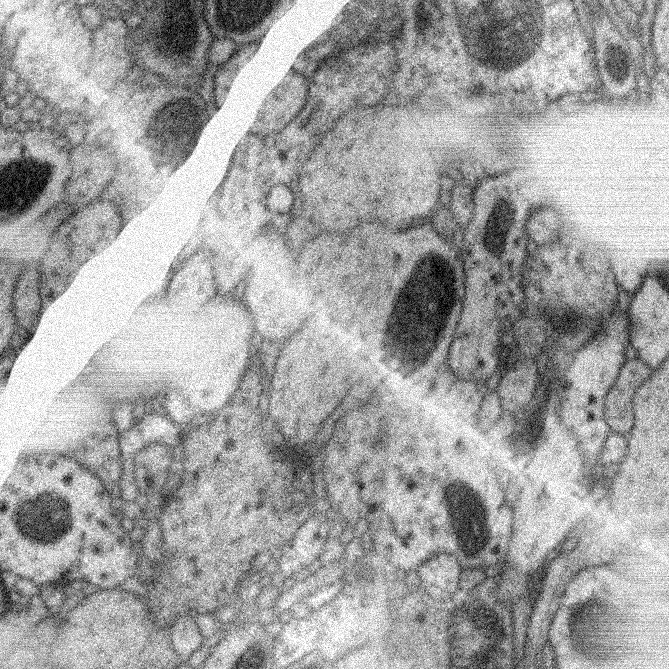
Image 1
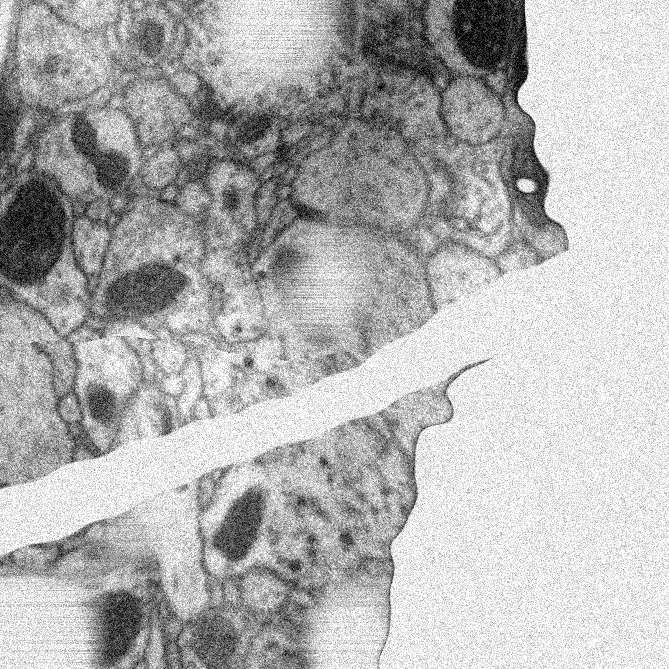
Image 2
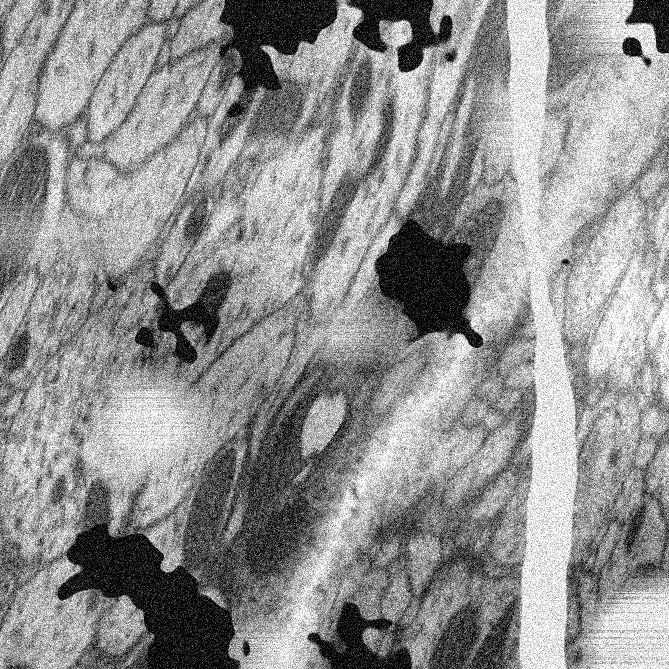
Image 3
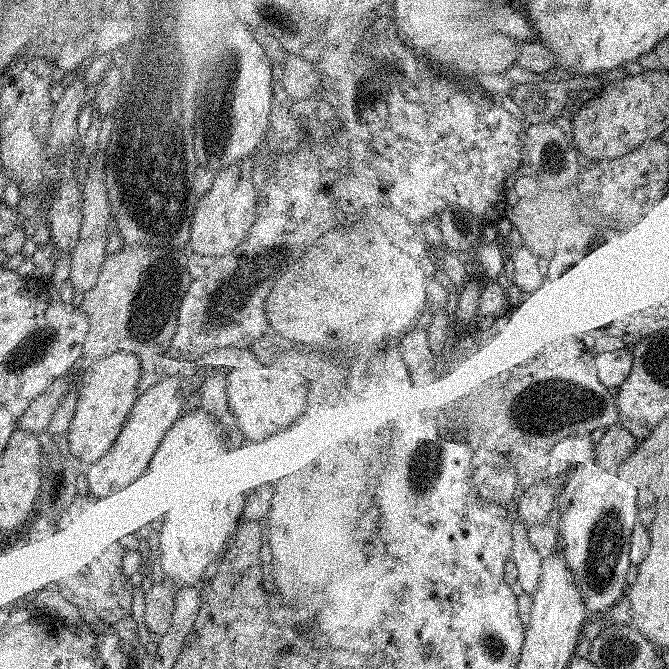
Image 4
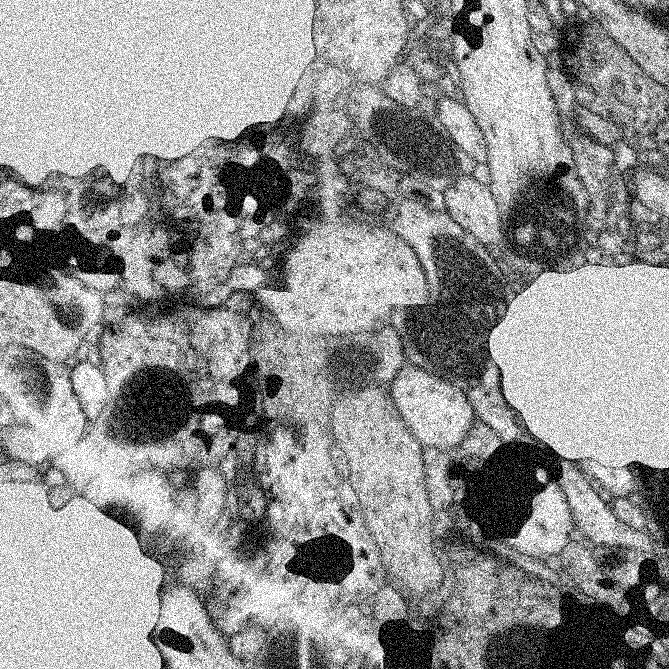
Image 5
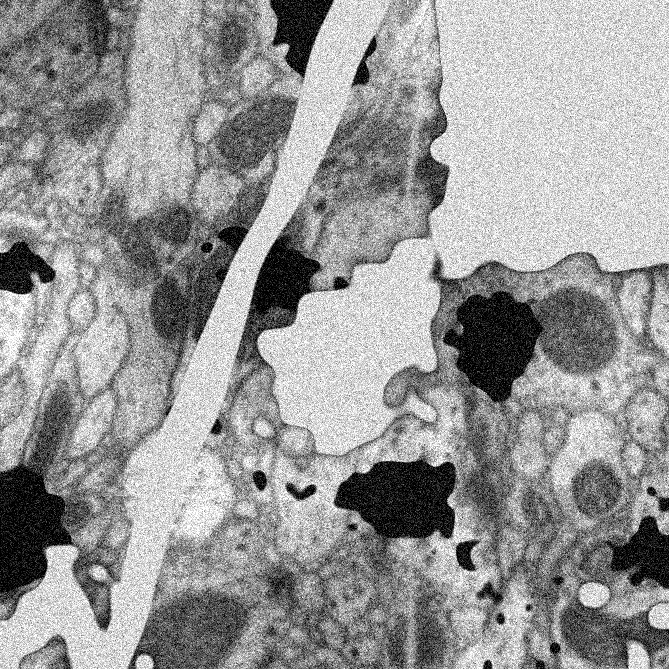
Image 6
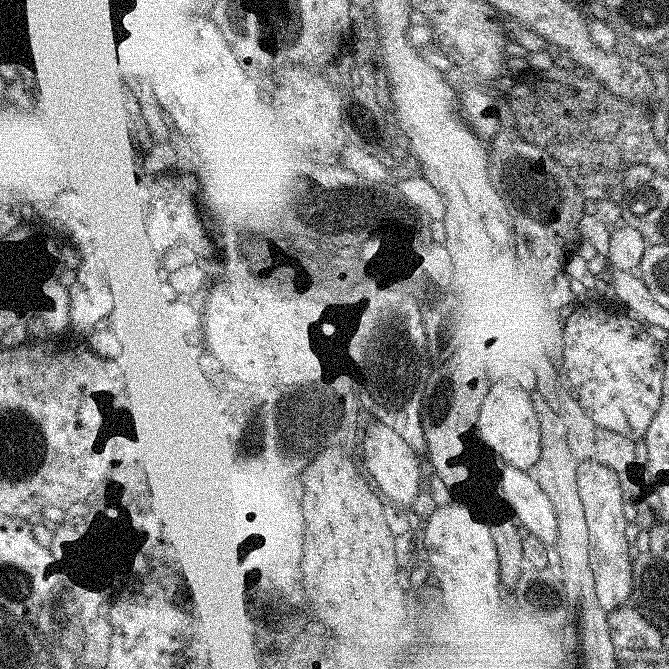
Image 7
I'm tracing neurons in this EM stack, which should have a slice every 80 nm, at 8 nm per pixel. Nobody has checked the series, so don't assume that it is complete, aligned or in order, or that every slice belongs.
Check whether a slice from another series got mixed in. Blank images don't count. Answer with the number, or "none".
3

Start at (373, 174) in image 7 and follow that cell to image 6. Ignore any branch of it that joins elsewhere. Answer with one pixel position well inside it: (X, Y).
(260, 74)

